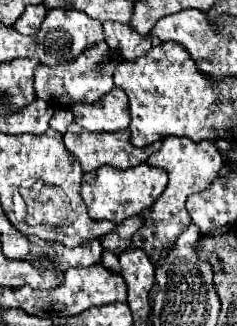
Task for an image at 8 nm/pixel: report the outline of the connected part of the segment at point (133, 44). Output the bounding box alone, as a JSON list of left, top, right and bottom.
[104,22,152,60]

